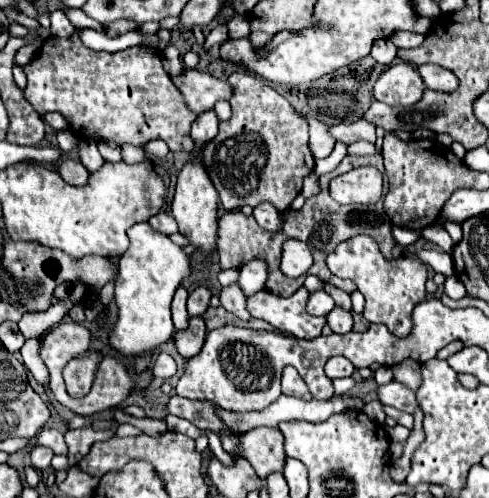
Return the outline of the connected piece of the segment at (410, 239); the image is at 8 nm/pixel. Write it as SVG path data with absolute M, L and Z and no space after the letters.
M393 226L393 236L401 246L409 246L419 240L419 232L409 230L409 228L399 228L399 226Z

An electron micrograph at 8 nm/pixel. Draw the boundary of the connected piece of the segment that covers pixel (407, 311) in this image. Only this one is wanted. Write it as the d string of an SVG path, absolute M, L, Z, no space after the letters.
M355 236L345 242L341 242L329 256L327 256L329 270L339 278L349 278L357 284L359 292L365 296L365 308L363 316L369 322L385 324L389 332L397 338L407 338L413 330L411 312L413 308L425 300L427 290L427 266L419 258L403 256L397 260L383 258L377 242L371 236Z

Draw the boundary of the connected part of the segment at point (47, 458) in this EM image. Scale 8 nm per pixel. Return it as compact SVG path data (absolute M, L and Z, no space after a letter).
M35 446L31 450L31 464L37 470L47 470L51 466L51 458L53 458L53 450L45 448L45 446Z

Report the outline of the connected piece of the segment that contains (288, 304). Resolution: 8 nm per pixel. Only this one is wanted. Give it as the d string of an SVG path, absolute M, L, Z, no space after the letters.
M299 288L293 296L281 298L273 296L267 290L259 290L257 294L247 298L247 310L253 318L261 318L269 322L273 328L297 340L311 340L321 334L325 318L315 318L307 314L305 304L309 294L311 292L307 288Z

